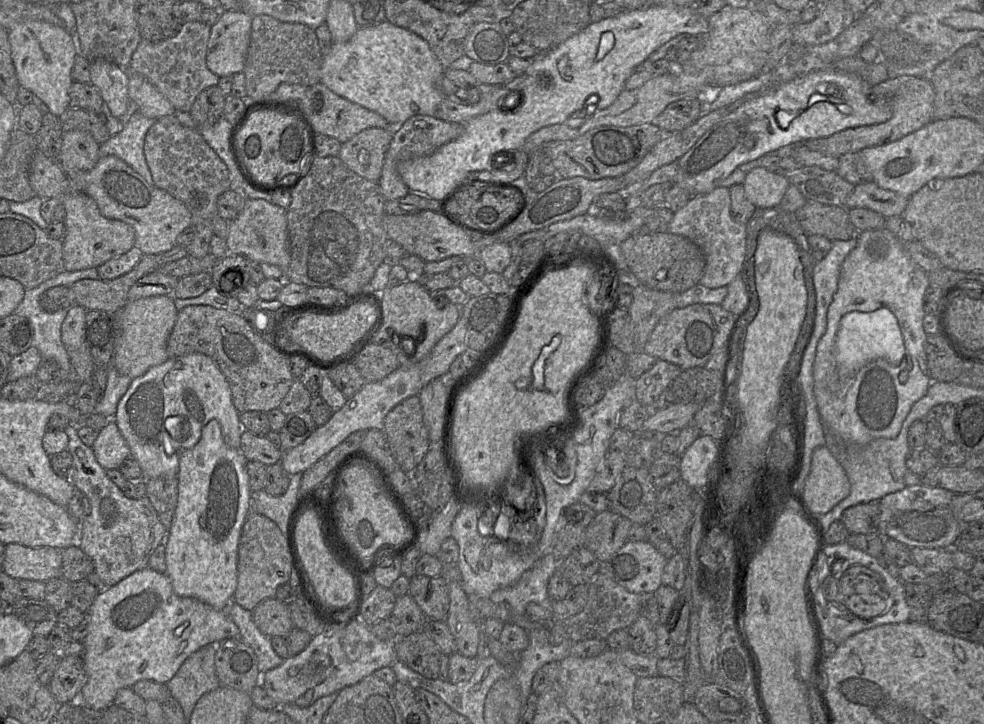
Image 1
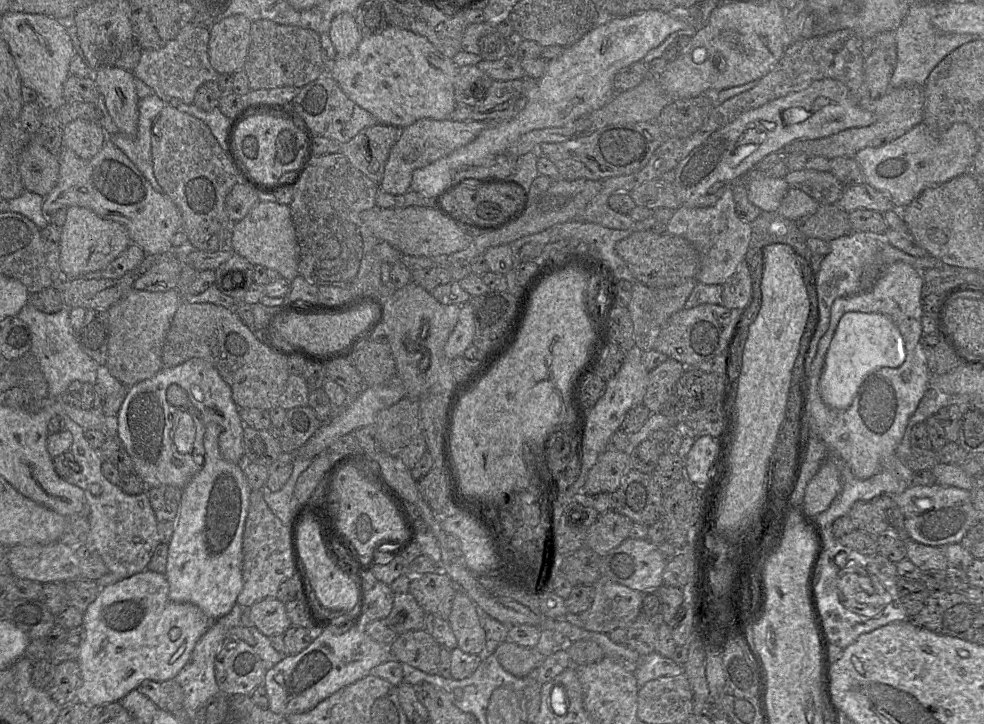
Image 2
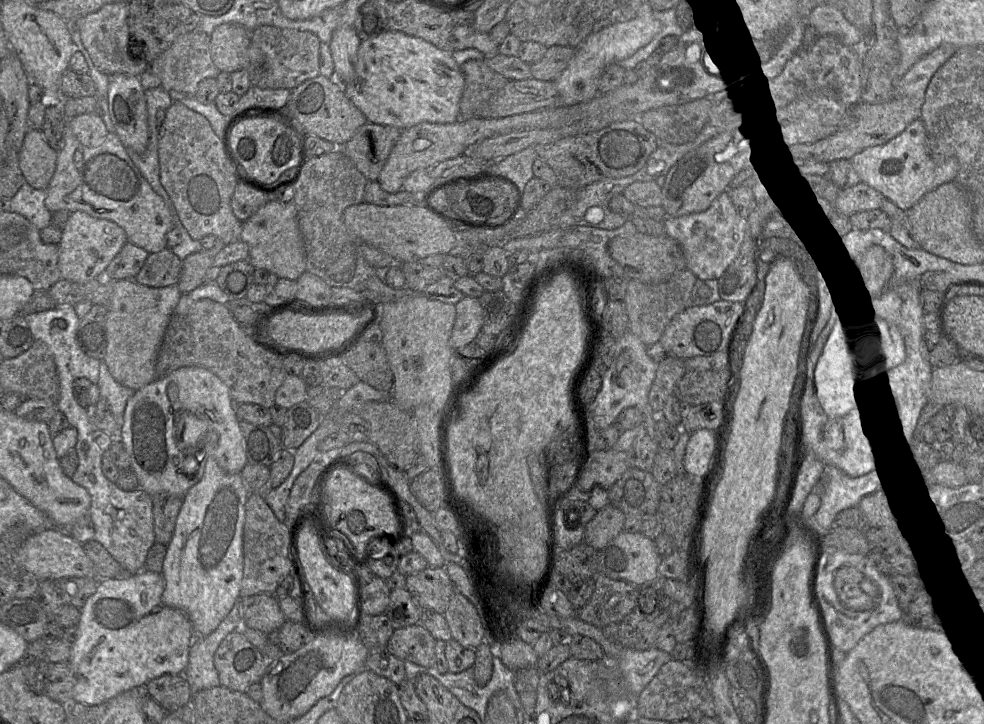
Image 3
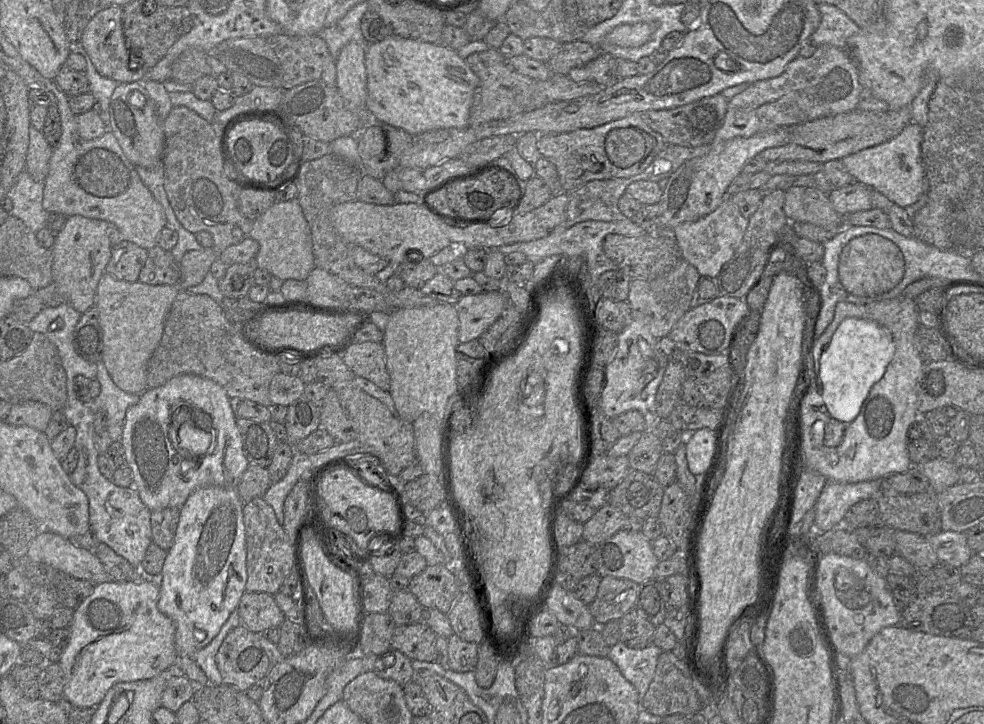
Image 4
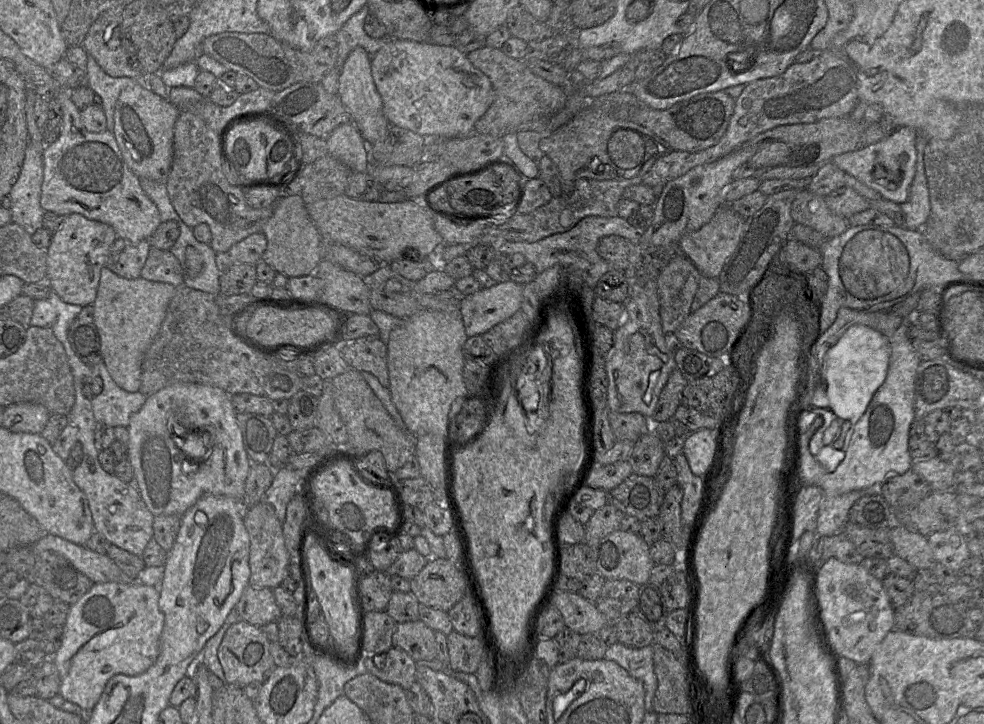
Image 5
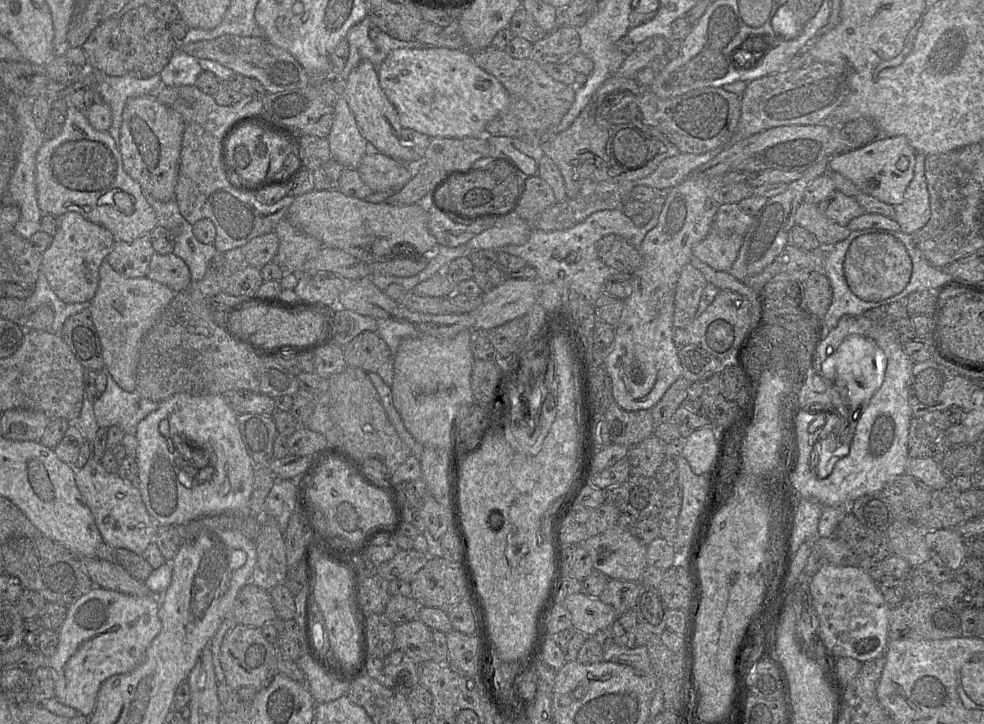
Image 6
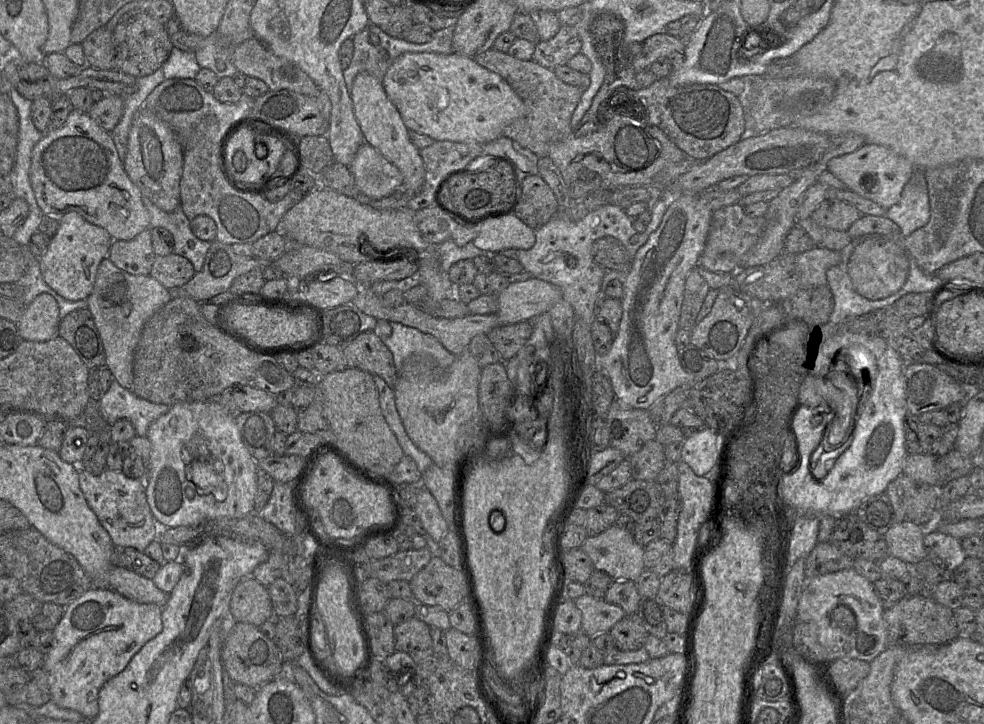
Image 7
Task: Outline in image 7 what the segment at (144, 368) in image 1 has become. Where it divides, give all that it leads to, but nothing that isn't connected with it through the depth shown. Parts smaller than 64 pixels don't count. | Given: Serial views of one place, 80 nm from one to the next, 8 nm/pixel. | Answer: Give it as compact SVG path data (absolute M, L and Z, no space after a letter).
M104 258L97 270L92 293L87 298L88 309L93 315L100 333L105 356L106 367L113 377L125 389L130 390L133 382L133 361L135 351L146 322L173 298L173 292L165 288L151 275L132 275L116 267L108 258Z

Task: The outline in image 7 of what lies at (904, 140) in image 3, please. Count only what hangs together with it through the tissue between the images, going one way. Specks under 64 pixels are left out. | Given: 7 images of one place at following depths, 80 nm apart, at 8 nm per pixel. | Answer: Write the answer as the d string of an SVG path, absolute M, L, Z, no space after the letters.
M865 143L851 153L832 158L828 162L828 171L839 178L846 189L888 209L899 202L902 191L914 172L914 165L885 146Z

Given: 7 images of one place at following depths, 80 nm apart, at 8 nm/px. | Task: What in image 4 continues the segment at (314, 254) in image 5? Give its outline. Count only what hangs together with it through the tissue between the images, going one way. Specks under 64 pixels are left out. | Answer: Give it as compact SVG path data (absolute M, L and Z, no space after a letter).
M297 197L288 201L274 202L253 221L250 238L259 243L259 250L254 259L255 266L266 270L272 276L283 281L306 280L315 268L311 230Z

